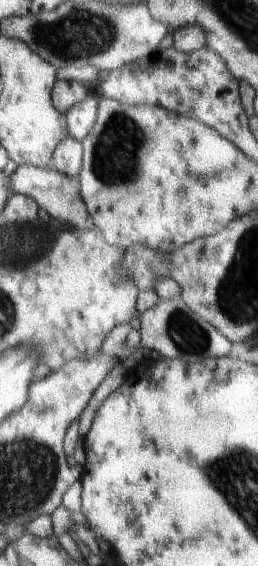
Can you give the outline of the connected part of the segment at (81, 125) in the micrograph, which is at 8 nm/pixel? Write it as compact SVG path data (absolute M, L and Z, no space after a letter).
M88 95L65 113L69 135L80 143L97 121L97 103L97 96Z

